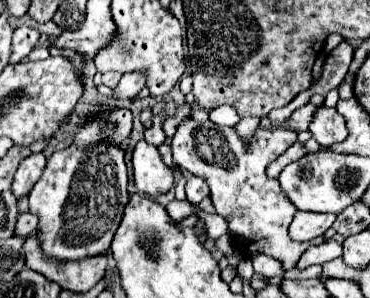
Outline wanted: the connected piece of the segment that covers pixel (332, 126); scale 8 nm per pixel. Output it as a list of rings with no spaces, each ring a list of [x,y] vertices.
[[[327,106],[317,108],[315,118],[309,124],[309,132],[321,146],[333,146],[337,142],[343,142],[349,134],[343,116],[335,108]]]

